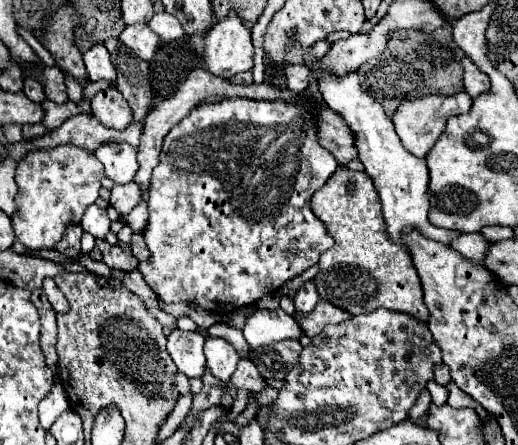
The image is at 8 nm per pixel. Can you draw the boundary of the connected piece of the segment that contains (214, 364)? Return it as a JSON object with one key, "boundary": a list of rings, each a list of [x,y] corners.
{"boundary":[[[208,336],[206,346],[204,346],[204,354],[206,354],[208,370],[212,372],[212,376],[216,376],[222,382],[228,382],[236,370],[238,360],[240,360],[234,346],[222,338]]]}

